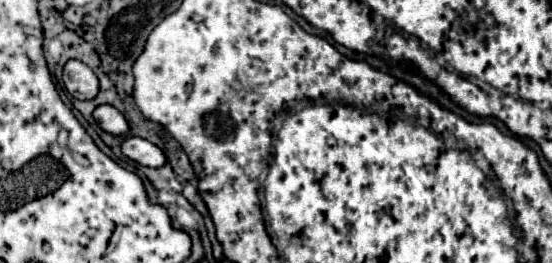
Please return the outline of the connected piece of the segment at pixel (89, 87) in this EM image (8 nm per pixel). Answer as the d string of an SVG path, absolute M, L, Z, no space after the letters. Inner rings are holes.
M69 60L63 68L63 84L69 90L69 94L77 100L91 100L99 92L99 80L93 74L93 70L79 62L79 60Z

